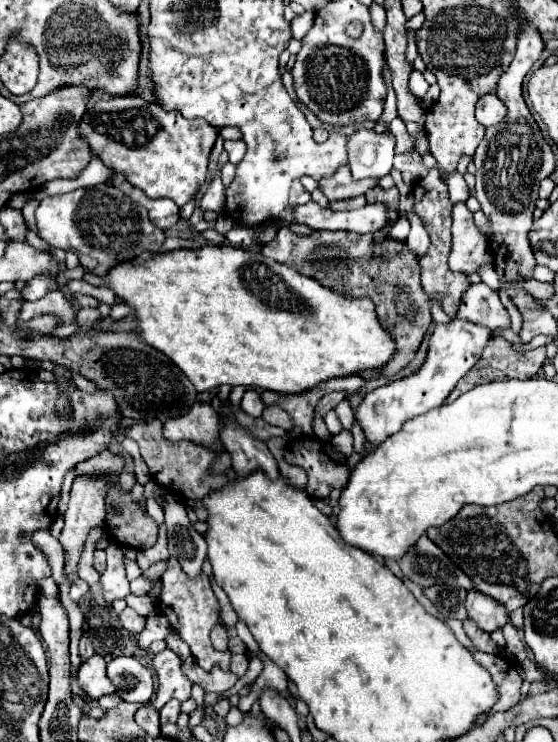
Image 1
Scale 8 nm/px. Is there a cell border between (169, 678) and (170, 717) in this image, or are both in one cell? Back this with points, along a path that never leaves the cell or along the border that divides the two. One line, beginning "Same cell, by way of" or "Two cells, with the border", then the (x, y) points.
Two cells, with the border (159, 710), (168, 701), (171, 701), (172, 699), (181, 702)

